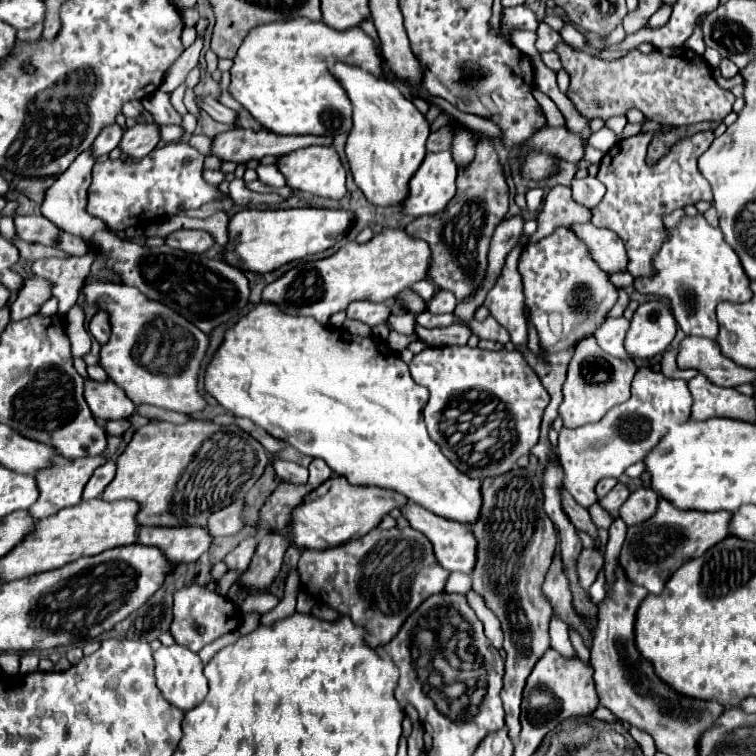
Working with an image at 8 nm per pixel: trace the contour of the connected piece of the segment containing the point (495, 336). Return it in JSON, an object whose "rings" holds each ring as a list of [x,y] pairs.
{"rings":[[[488,316],[484,322],[470,320],[470,330],[472,330],[472,334],[476,334],[480,340],[496,340],[496,342],[502,342],[502,344],[506,344],[506,342],[510,340],[506,328],[502,328],[492,316]]]}

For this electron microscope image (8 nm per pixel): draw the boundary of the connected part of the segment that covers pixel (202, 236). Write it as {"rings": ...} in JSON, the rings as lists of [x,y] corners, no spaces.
{"rings":[[[176,230],[166,236],[166,246],[182,250],[182,252],[190,252],[190,254],[204,252],[212,244],[214,244],[212,236],[204,230]]]}

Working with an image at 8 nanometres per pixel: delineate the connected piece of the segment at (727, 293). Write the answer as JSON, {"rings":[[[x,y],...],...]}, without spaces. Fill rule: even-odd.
{"rings":[[[702,214],[690,218],[670,230],[670,238],[662,244],[654,258],[656,276],[636,278],[634,288],[642,294],[654,294],[672,302],[672,312],[686,336],[718,336],[716,306],[720,302],[748,302],[752,298],[750,280],[744,274],[736,252],[724,242],[720,228],[712,228]]]}

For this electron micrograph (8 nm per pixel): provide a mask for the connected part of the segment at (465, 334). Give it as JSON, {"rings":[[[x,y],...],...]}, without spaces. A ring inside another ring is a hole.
{"rings":[[[416,324],[416,336],[428,346],[464,346],[470,338],[470,330],[468,326],[460,326],[460,324],[434,328],[434,330]]]}

